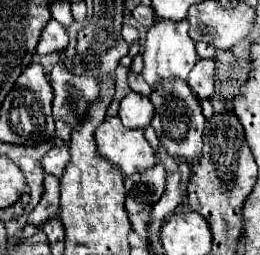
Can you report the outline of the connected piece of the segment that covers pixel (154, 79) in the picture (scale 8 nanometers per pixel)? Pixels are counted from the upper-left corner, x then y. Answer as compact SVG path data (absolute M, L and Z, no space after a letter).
M156 22L150 26L146 36L146 50L144 50L144 70L142 76L150 84L150 88L156 88L168 78L180 78L186 80L194 64L198 62L198 54L194 48L194 42L188 34L188 22Z

